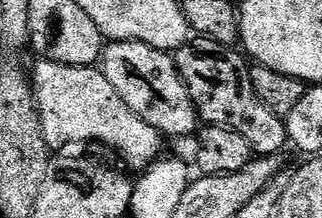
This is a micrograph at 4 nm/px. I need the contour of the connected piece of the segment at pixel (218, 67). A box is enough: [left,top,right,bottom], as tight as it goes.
[175,36,289,157]

